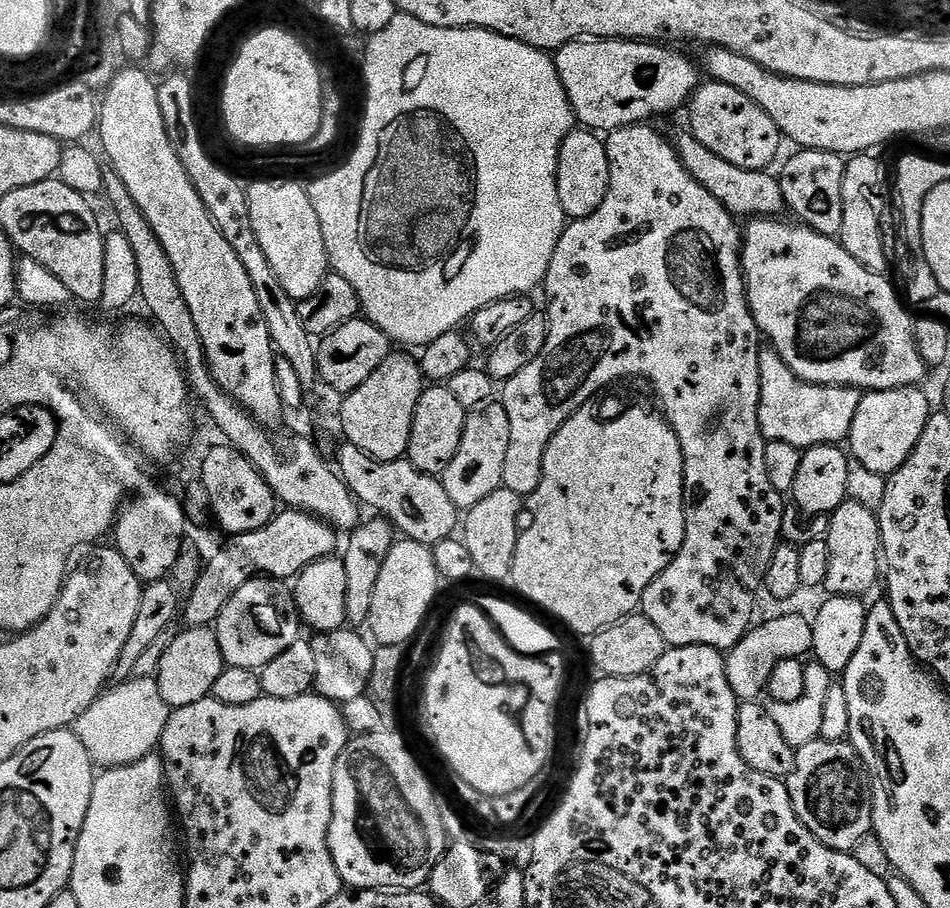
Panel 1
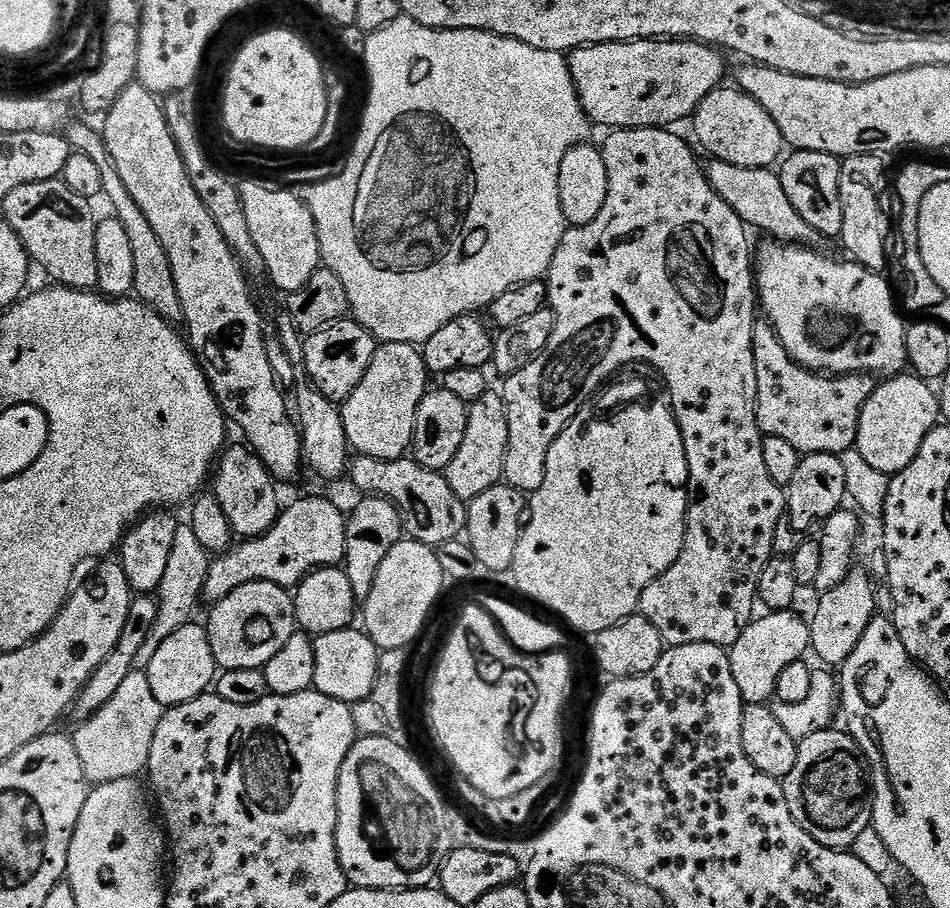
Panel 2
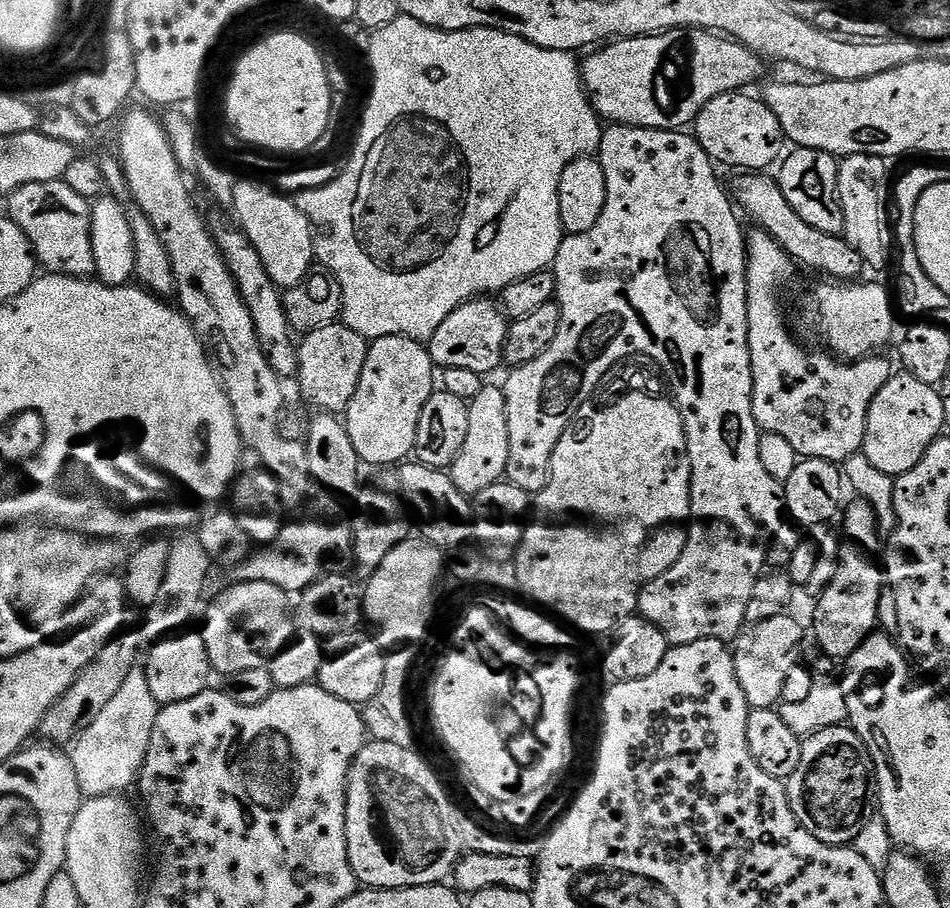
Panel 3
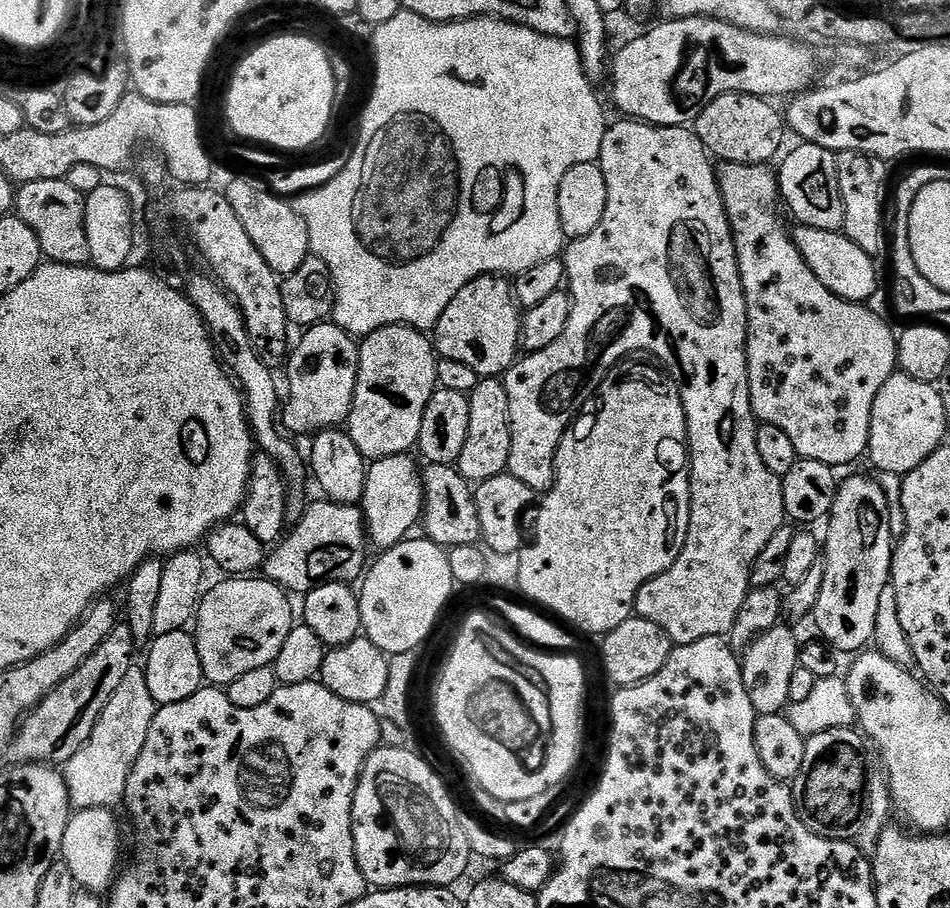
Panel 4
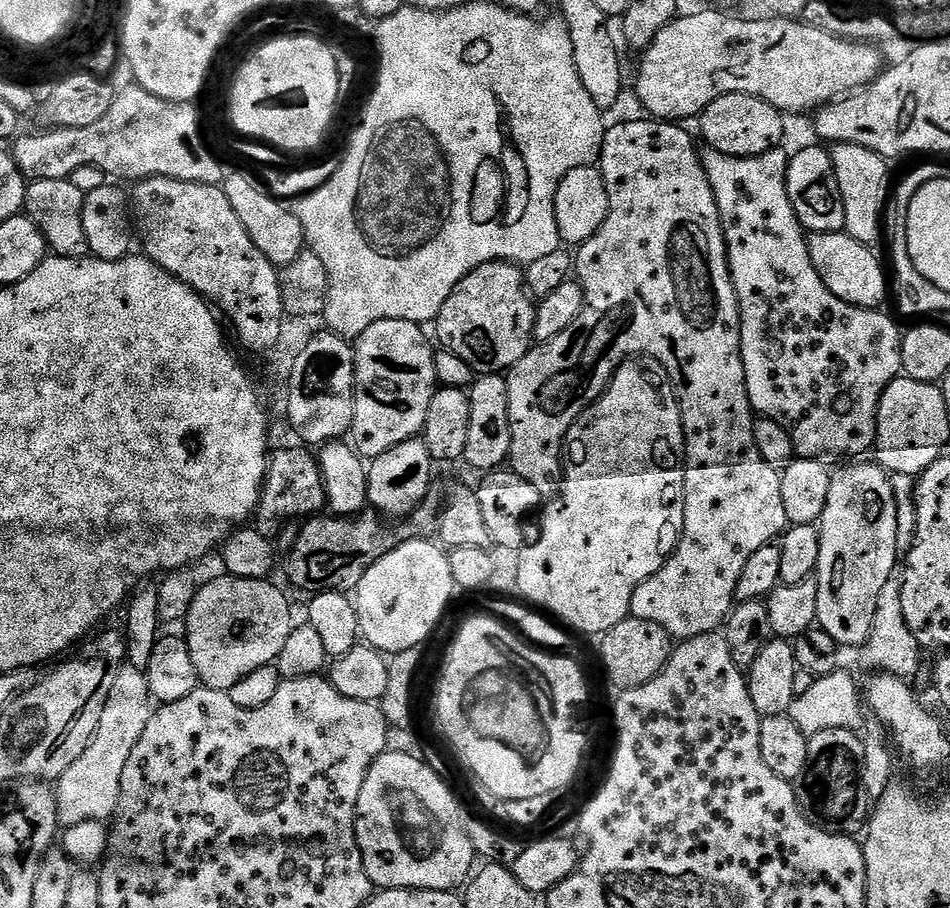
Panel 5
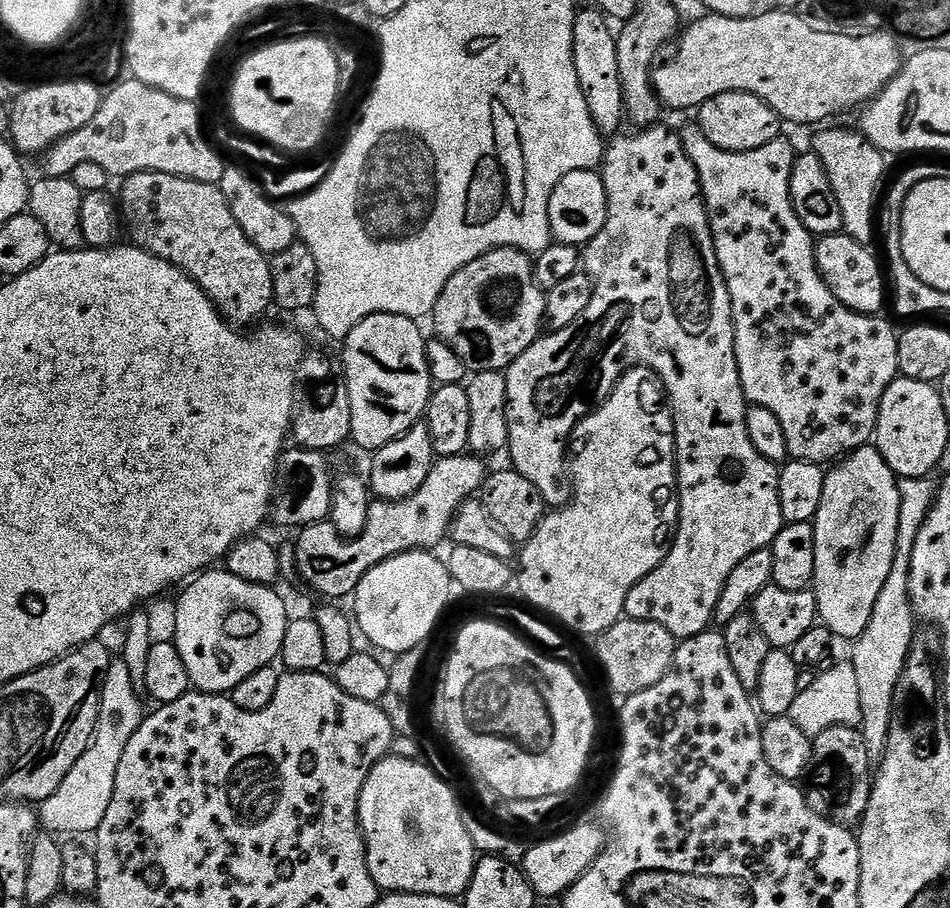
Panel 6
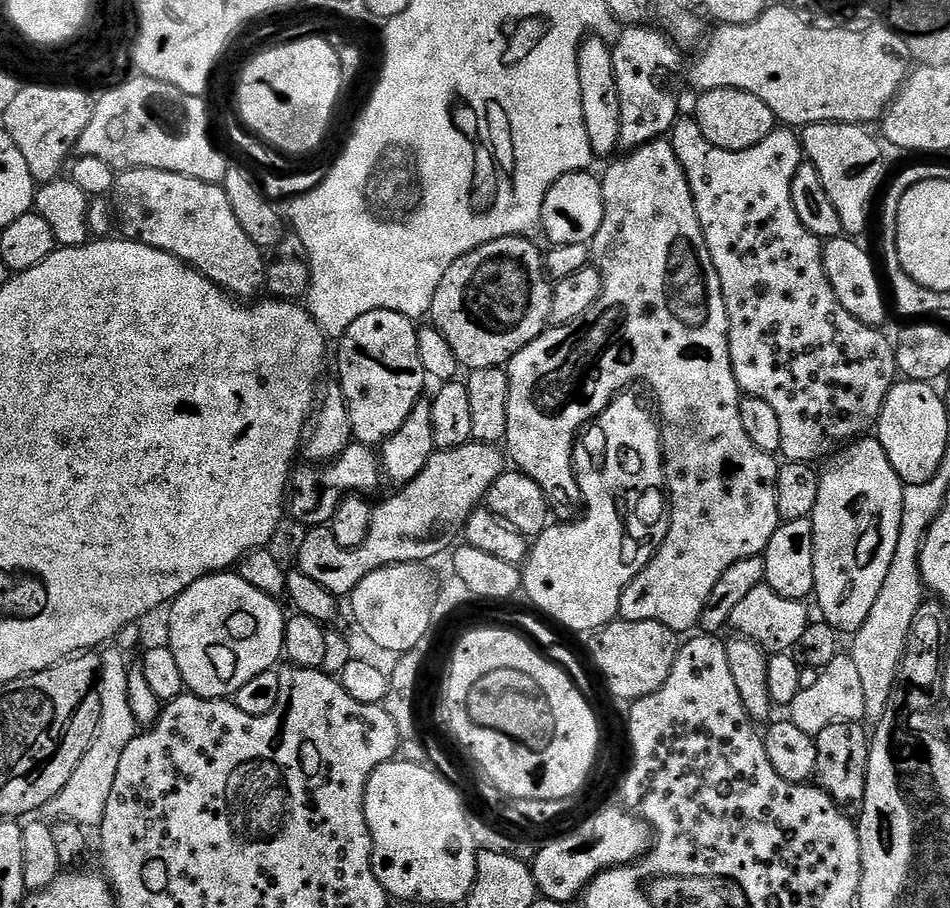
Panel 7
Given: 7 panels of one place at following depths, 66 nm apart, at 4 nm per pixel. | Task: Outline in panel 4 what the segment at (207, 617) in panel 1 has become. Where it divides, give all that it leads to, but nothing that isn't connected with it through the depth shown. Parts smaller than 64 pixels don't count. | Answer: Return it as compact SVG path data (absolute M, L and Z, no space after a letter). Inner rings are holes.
M320 498L317 504L316 501L309 503L302 522L298 522L298 526L291 529L267 553L262 576L263 579L274 582L289 594L295 594L295 592L307 594L323 584L352 584L365 575L366 565L369 563L368 552L370 553L370 541L368 529L364 527L363 511L354 504L336 504L333 500Z

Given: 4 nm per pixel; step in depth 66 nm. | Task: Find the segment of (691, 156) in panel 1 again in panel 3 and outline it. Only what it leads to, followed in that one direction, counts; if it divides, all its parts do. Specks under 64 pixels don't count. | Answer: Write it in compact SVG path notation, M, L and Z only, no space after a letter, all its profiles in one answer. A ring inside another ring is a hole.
M740 174L736 181L730 184L730 192L735 203L742 209L743 215L754 220L759 229L768 232L786 250L786 254L793 260L814 268L818 272L825 272L825 277L836 282L852 282L857 279L860 271L865 271L864 259L850 246L843 236L822 234L822 230L814 230L803 218L798 218L786 202L786 194L782 194L779 179L768 177L768 174Z

